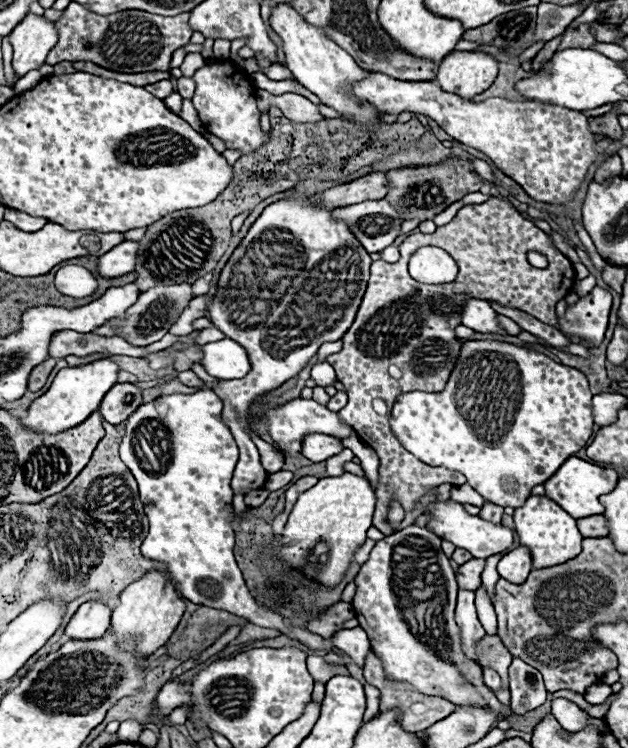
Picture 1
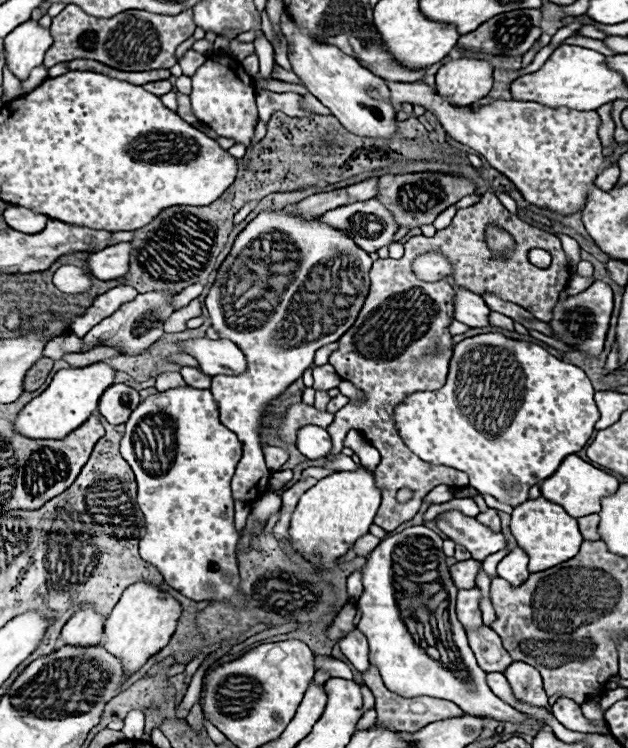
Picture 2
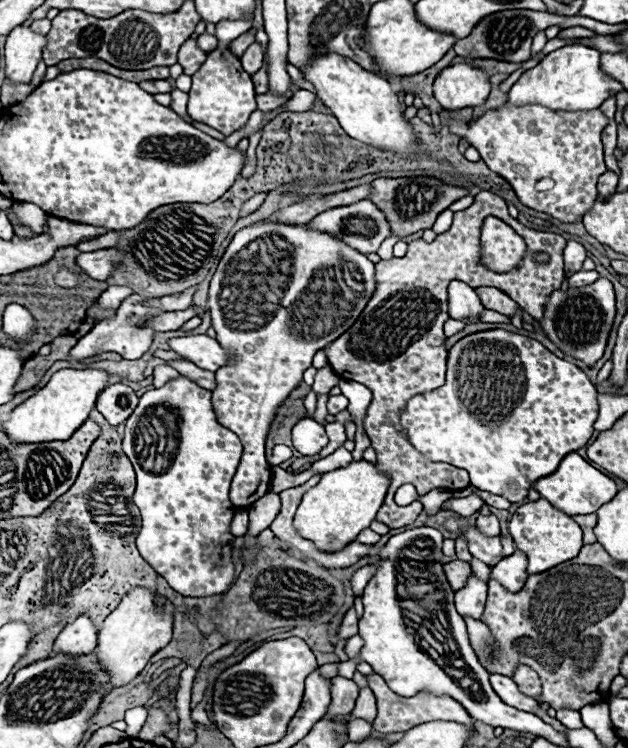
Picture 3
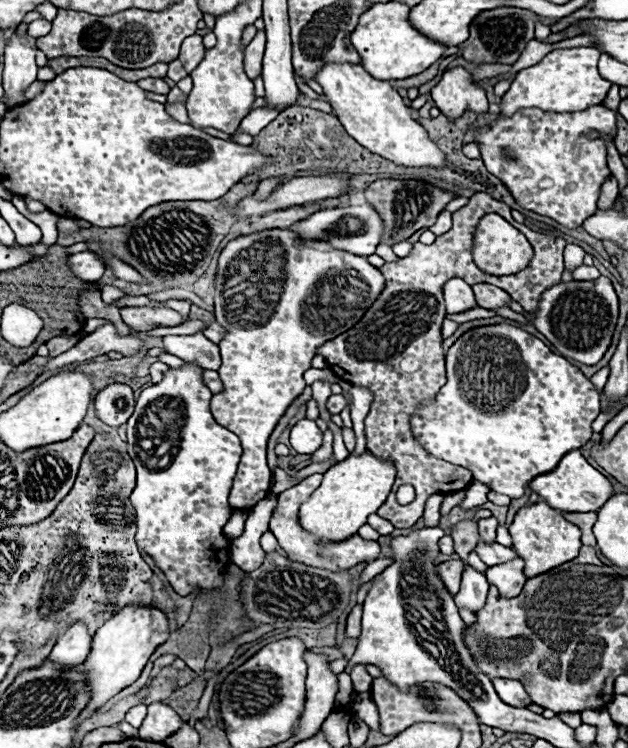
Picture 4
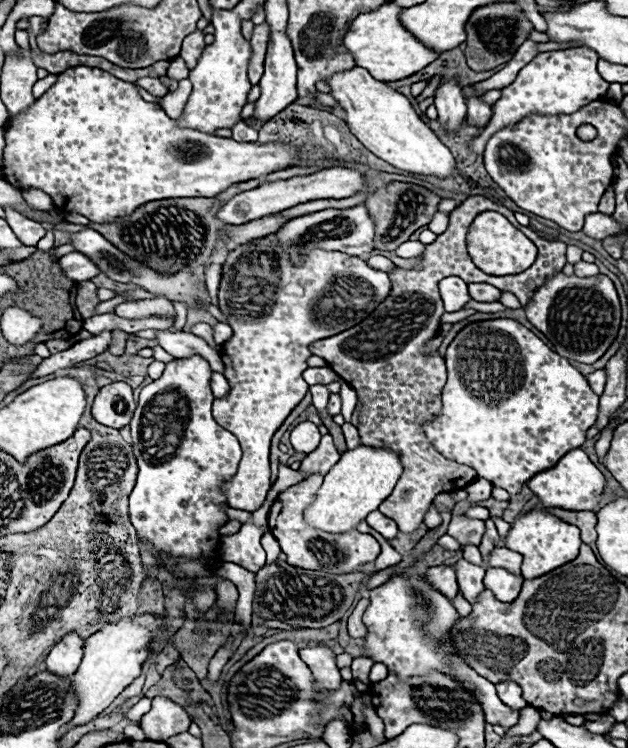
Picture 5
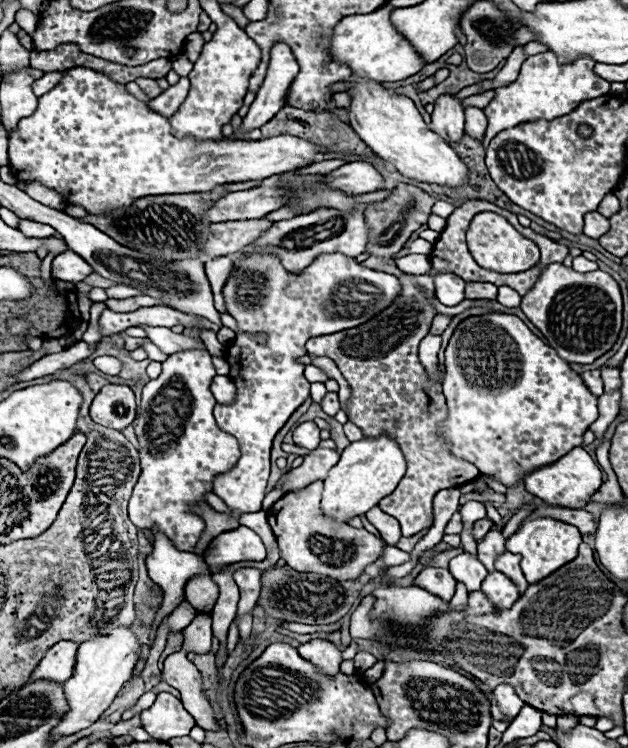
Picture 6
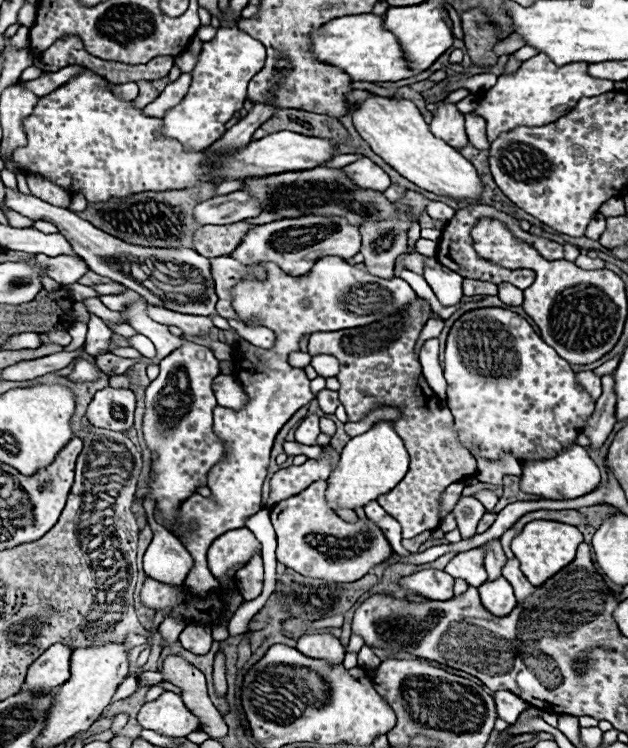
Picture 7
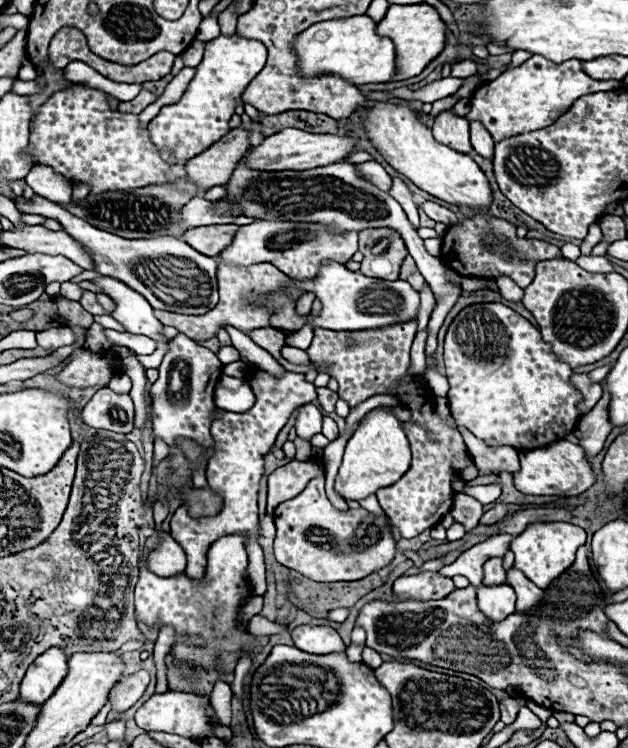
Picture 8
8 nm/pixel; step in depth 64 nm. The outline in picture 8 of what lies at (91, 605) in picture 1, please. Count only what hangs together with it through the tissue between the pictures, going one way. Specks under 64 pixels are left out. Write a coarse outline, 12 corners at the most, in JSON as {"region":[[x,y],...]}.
{"region":[[62,648],[28,668],[18,698],[44,704],[68,674]]}

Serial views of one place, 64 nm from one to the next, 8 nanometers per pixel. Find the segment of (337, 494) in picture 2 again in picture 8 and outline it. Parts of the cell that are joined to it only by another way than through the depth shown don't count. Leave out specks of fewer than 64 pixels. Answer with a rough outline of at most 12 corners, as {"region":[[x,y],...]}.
{"region":[[376,408],[352,434],[334,490],[360,502],[410,466],[394,414]]}

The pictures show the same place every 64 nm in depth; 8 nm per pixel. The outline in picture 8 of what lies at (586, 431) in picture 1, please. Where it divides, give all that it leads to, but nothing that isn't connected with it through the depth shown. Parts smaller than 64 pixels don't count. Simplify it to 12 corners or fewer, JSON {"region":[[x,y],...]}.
{"region":[[504,304],[444,342],[458,426],[538,450],[574,432],[572,368]]}

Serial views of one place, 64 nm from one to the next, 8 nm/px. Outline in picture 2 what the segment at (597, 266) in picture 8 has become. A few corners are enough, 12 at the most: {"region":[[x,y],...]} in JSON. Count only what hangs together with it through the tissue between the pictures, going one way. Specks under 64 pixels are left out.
{"region":[[572,274],[566,292],[580,294],[594,282],[592,276],[584,278]]}

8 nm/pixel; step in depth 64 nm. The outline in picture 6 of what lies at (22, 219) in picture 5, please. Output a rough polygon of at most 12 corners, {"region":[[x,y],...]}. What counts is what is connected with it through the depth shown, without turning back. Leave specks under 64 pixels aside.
{"region":[[34,220],[18,222],[26,238],[46,238],[48,226]]}

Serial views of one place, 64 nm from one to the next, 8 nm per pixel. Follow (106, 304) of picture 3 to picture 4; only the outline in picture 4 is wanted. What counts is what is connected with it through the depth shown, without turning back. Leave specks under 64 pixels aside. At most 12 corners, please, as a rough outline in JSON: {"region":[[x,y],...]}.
{"region":[[114,286],[102,288],[102,300],[114,304],[124,298],[126,292]]}

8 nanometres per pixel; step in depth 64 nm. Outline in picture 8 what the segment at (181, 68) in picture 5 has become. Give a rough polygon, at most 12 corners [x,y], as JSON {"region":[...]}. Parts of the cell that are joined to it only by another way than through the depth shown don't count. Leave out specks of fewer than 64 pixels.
{"region":[[194,40],[182,52],[186,68],[194,68],[202,60],[204,42]]}

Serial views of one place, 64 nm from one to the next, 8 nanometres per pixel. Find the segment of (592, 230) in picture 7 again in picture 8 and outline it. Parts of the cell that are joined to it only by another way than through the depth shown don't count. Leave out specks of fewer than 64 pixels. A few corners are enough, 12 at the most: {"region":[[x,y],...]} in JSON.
{"region":[[600,222],[590,226],[584,244],[582,254],[590,254],[600,242]]}

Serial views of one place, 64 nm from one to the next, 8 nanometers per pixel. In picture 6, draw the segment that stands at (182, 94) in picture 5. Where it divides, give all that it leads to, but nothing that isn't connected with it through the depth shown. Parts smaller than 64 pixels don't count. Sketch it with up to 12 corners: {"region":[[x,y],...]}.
{"region":[[180,78],[178,84],[166,88],[148,106],[166,114],[178,112],[188,96],[190,80]]}

